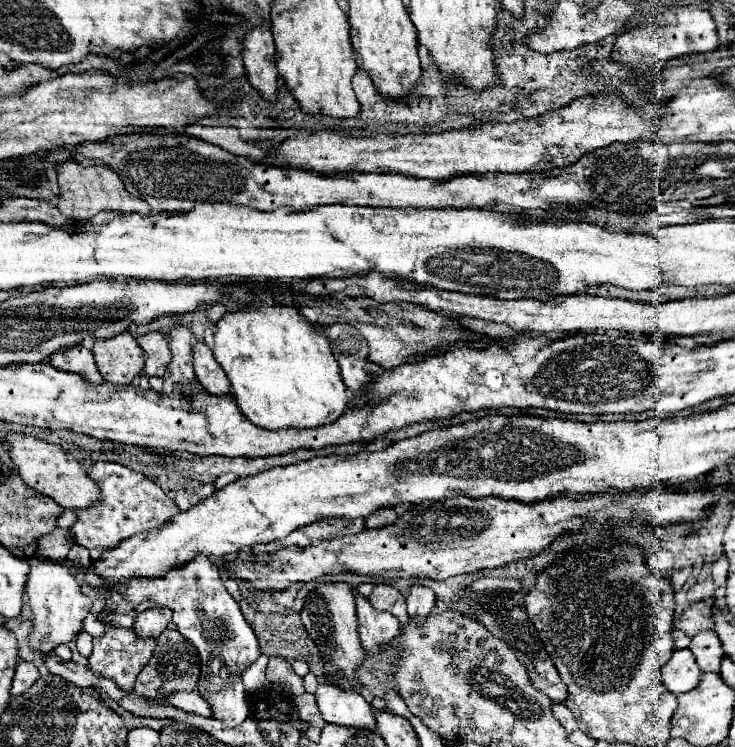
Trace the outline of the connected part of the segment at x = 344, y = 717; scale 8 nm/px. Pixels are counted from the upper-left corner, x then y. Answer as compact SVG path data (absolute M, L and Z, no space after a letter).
M319 685L315 699L327 723L371 731L377 729L373 707L355 691L337 691L333 685Z

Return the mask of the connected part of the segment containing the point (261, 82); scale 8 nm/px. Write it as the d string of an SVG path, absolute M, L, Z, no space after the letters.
M249 31L249 35L243 39L243 61L249 83L261 93L265 101L277 101L275 43L271 31Z

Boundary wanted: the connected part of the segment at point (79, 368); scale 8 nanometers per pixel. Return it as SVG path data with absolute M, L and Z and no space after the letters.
M77 345L77 347L71 347L67 351L59 351L59 353L51 355L49 363L53 363L55 369L67 371L67 373L77 373L77 375L85 377L93 385L103 383L103 377L95 367L93 353L87 351L83 345Z

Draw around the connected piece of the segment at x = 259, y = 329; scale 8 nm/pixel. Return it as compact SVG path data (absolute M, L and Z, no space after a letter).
M257 299L257 303L239 309L239 313L227 313L217 323L213 355L231 381L241 413L257 427L313 429L337 421L349 407L349 393L339 375L339 363L331 353L329 341L323 335L317 335L313 325L309 325L291 305L267 305Z

